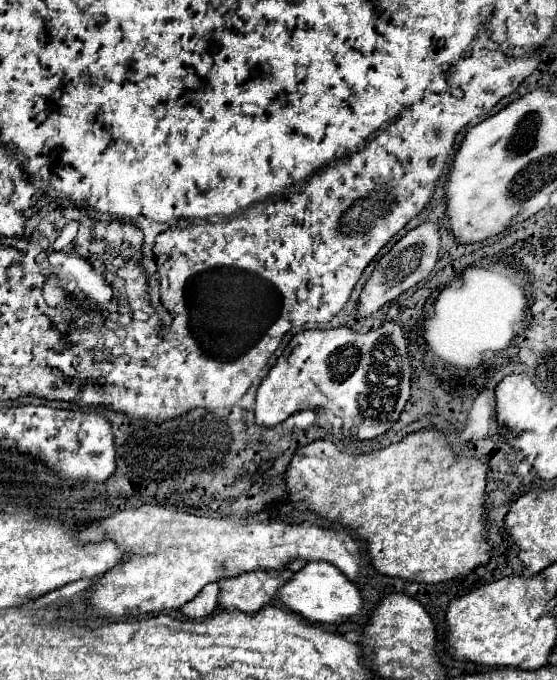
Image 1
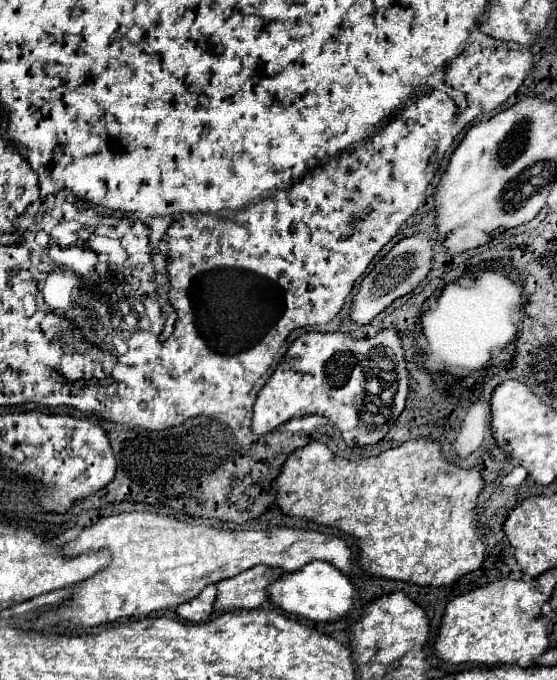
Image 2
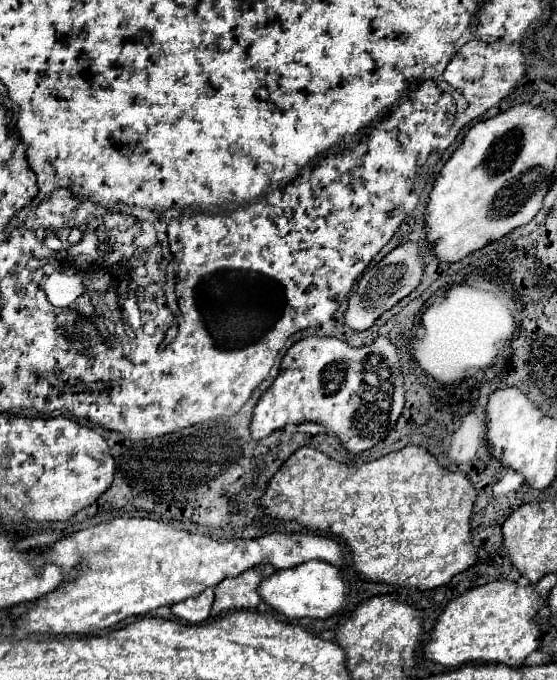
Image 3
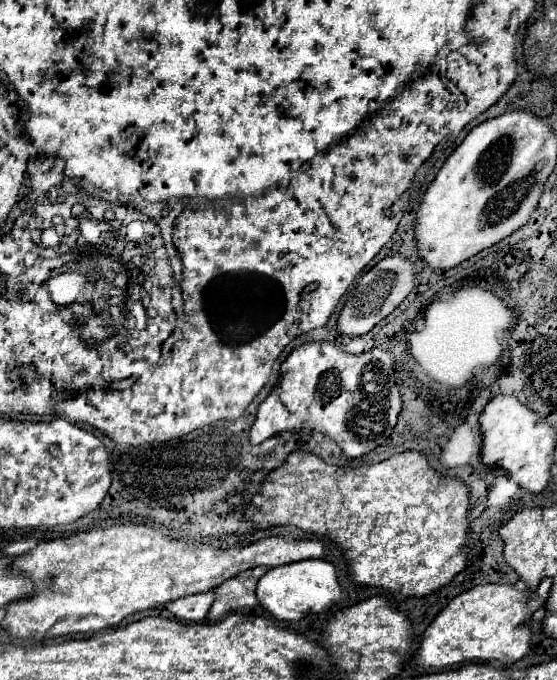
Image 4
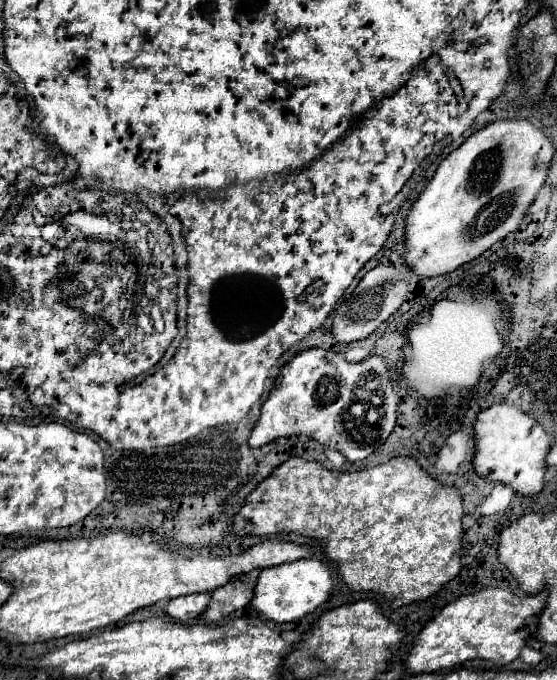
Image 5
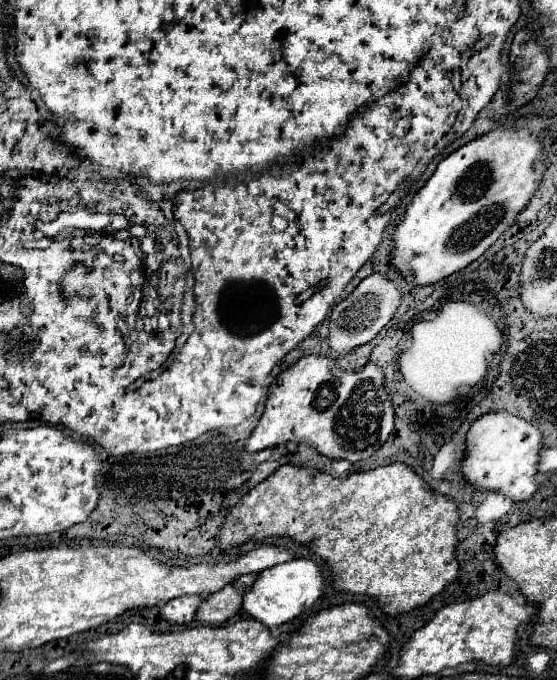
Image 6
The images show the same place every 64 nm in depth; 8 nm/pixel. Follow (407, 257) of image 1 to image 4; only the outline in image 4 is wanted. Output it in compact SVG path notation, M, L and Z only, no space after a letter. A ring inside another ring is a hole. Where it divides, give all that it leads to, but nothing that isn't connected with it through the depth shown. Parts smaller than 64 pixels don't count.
M392 254L384 260L380 260L372 270L368 270L362 278L360 284L356 284L356 294L350 296L350 300L344 304L336 330L340 336L364 336L368 334L380 320L384 320L392 310L400 306L400 302L412 292L416 284L416 274L412 270L412 262L406 260L402 254Z

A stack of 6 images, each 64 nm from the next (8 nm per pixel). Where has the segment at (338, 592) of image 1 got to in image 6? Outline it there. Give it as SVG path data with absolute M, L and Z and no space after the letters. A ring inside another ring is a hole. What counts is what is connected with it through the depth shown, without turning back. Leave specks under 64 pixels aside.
M296 558L260 572L256 582L252 584L252 588L246 592L242 600L242 610L254 620L260 620L268 628L280 626L284 622L294 620L302 612L306 612L322 596L324 586L326 586L326 578L320 566L312 560Z

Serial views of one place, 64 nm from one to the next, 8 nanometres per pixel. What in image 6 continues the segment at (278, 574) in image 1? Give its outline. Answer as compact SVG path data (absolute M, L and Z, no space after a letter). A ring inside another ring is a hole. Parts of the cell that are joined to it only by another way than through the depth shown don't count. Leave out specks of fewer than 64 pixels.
M246 574L234 580L232 584L224 586L222 590L206 596L202 604L198 606L196 620L200 624L210 624L210 626L220 626L228 618L232 618L236 612L240 612L240 604L248 588L254 584L256 574Z

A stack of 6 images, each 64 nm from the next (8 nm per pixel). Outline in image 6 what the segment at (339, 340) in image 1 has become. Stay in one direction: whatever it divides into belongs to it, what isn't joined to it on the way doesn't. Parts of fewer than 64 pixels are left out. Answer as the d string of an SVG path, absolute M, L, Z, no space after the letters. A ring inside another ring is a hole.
M304 356L270 384L266 410L252 436L244 442L244 450L252 454L296 442L314 448L326 458L358 462L370 458L386 442L392 428L394 410L384 374L376 364L366 364L360 372L348 374L340 370L336 360Z

